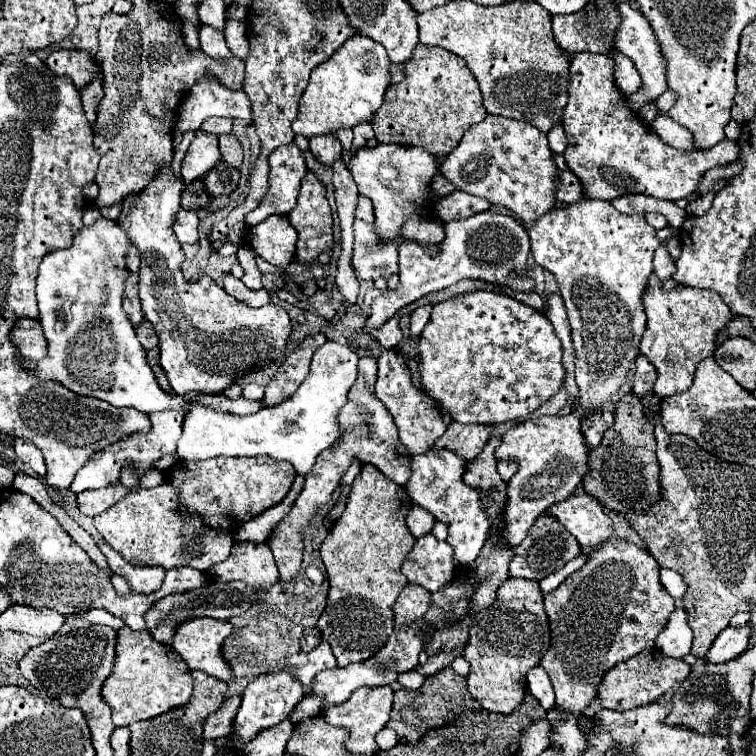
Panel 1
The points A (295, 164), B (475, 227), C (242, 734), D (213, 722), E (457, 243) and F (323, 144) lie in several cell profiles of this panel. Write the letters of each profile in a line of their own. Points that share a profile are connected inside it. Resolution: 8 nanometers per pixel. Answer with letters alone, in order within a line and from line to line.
A
B E
C
D
F

